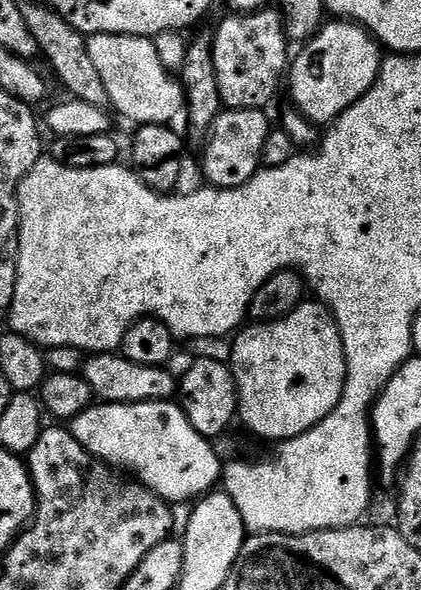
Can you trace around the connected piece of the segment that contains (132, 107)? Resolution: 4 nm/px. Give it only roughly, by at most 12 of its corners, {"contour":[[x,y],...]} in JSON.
{"contour":[[88,38],[115,113],[175,123],[184,87],[151,38]]}

